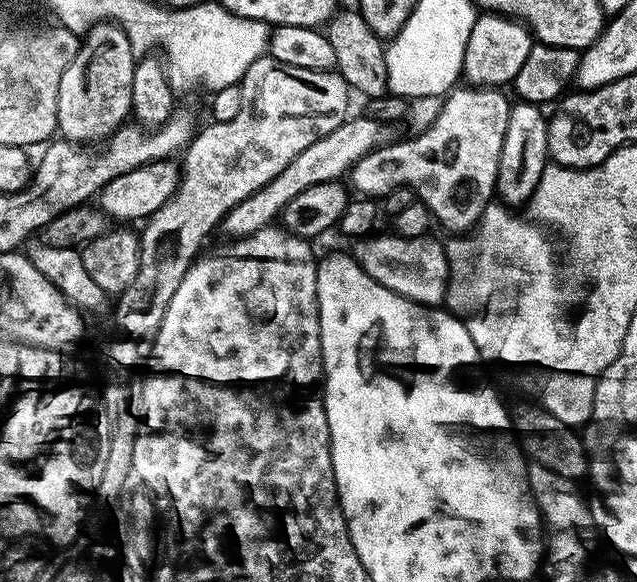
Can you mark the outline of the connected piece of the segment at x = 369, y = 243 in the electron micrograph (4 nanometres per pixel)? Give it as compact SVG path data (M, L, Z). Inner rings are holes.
M390 234L390 236L377 235L370 235L358 243L361 245L358 246L357 252L355 251L355 259L361 265L361 269L371 278L375 278L375 282L387 286L387 290L391 290L408 300L413 300L416 304L440 305L445 299L445 292L449 289L449 259L445 256L445 244L442 241L432 240L432 235L429 234L415 238L396 234Z

